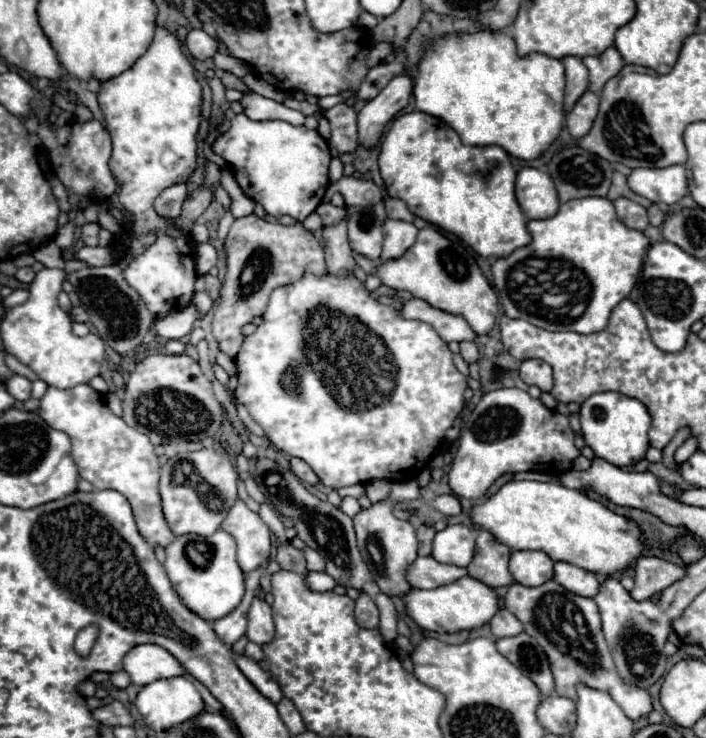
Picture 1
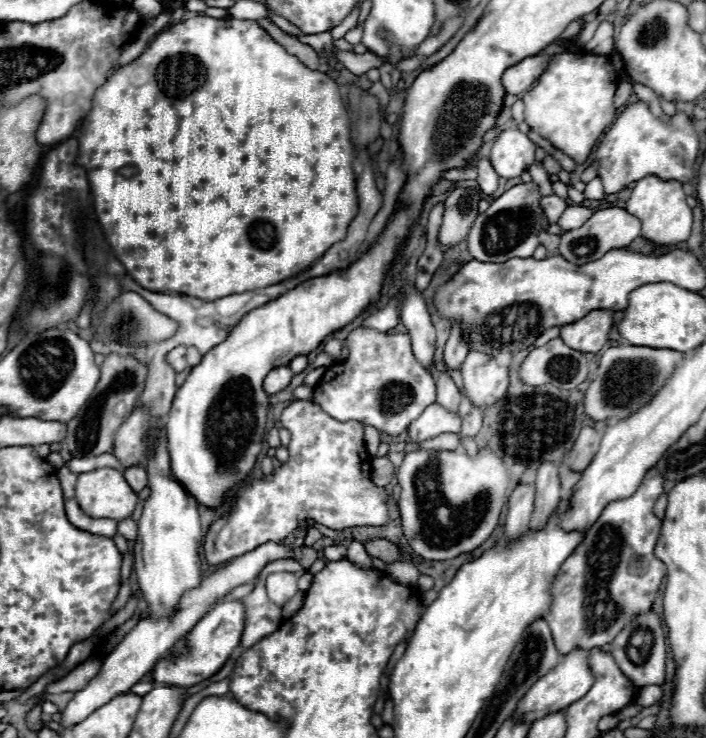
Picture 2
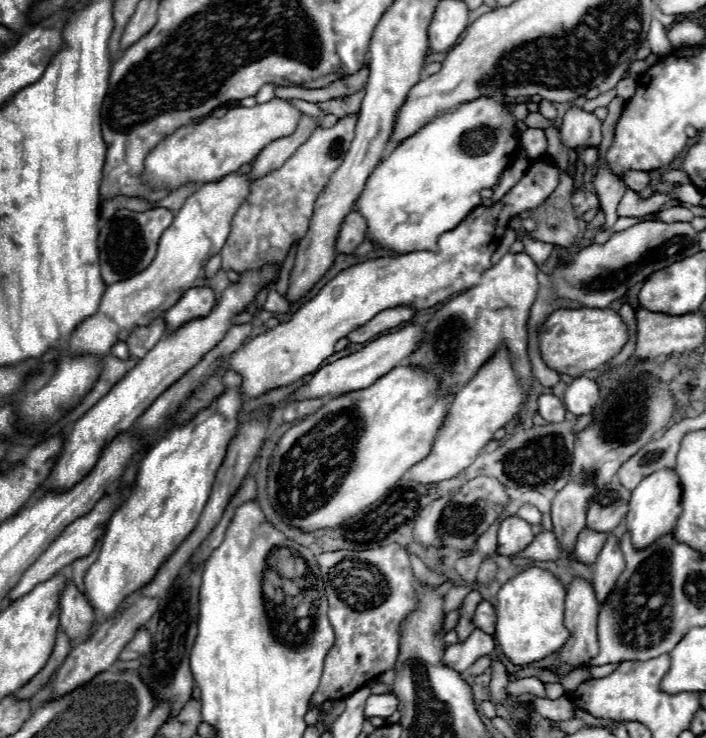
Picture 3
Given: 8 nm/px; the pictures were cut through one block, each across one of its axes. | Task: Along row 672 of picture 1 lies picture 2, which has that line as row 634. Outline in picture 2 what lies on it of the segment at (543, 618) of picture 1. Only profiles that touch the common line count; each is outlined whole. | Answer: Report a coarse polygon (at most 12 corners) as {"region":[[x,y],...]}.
{"region":[[664,478],[610,502],[554,582],[556,648],[652,608]]}

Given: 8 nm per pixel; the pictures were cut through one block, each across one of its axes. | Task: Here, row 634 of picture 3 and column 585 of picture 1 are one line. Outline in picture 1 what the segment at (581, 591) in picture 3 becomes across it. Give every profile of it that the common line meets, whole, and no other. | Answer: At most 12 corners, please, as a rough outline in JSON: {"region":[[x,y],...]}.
{"region":[[568,562],[554,564],[554,578],[568,592],[596,596],[596,574]]}

